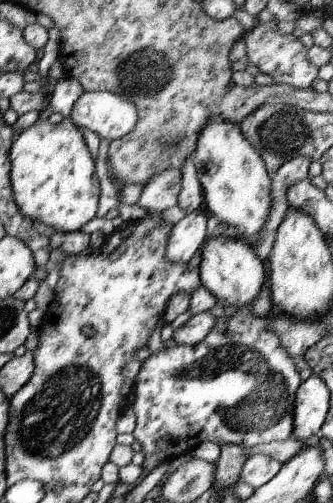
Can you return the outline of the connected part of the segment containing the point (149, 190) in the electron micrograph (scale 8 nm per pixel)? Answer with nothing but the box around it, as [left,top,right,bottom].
[138,168,182,214]

